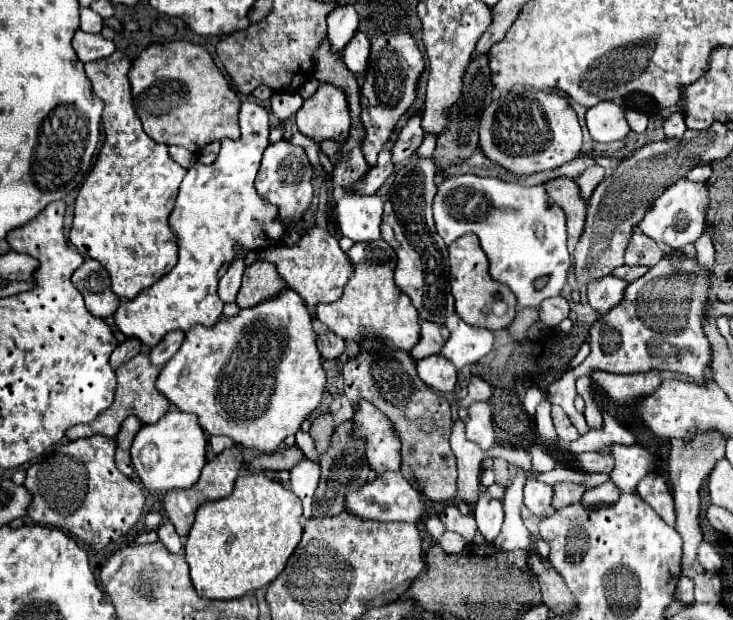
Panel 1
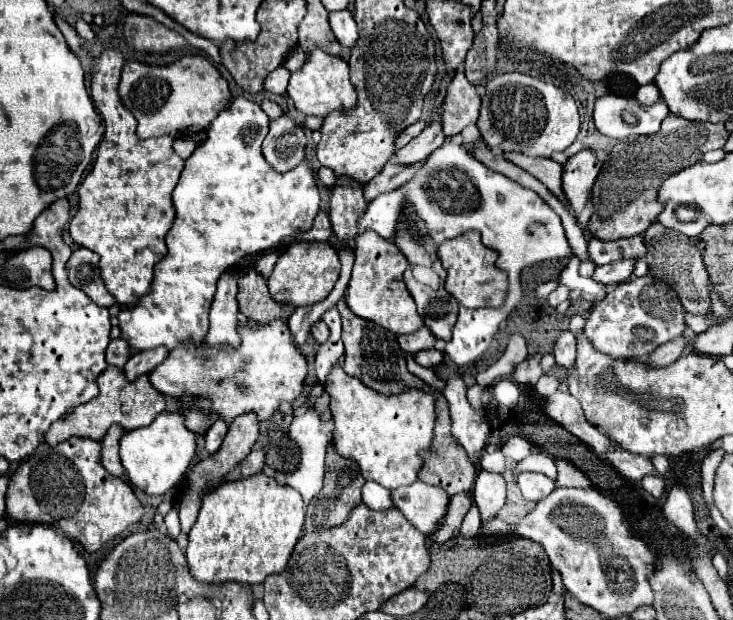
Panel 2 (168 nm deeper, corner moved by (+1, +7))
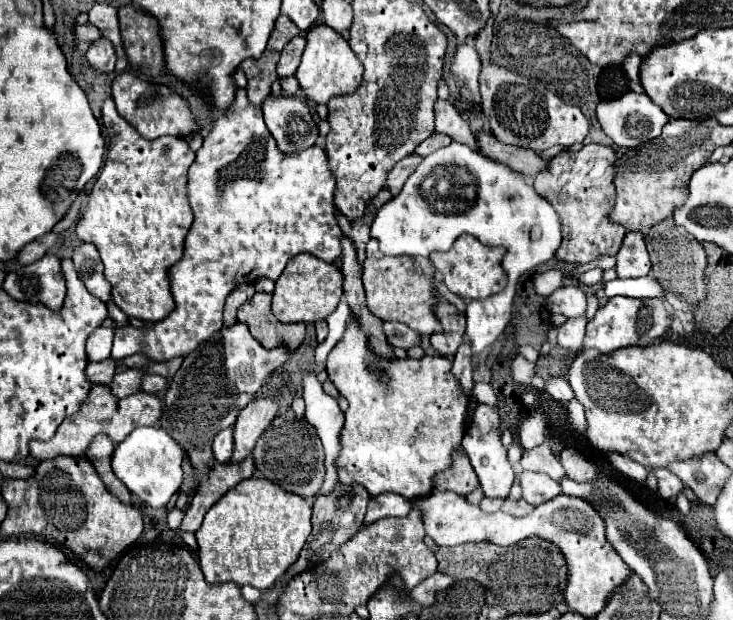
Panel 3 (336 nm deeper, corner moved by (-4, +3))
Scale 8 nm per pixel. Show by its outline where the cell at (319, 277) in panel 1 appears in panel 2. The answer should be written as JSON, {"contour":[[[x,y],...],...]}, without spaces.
{"contour":[[[294,242],[280,254],[272,276],[268,278],[268,288],[276,302],[288,302],[292,306],[310,306],[322,302],[334,288],[340,276],[338,252],[328,242]]]}

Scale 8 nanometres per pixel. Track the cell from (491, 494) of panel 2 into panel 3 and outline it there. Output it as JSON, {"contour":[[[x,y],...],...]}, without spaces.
{"contour":[[[479,404],[473,410],[471,422],[467,426],[467,432],[463,436],[463,450],[469,456],[481,488],[485,492],[485,496],[489,498],[507,498],[511,486],[513,486],[513,468],[511,462],[507,460],[507,448],[501,444],[501,428],[499,428],[501,420],[499,420],[499,412],[497,406],[487,406],[487,404]]]}

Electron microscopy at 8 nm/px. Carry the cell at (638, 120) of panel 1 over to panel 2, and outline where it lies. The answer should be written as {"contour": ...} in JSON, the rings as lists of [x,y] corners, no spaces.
{"contour":[[[654,84],[640,86],[638,92],[636,92],[636,100],[640,102],[640,106],[652,106],[660,100],[660,90]]]}

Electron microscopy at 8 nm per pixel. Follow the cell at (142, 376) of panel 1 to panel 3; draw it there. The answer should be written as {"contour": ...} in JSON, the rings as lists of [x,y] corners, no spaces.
{"contour":[[[91,386],[85,402],[81,404],[81,408],[71,414],[69,418],[65,418],[61,422],[61,426],[57,428],[55,436],[47,442],[43,440],[31,440],[29,442],[29,454],[37,460],[51,460],[57,456],[81,456],[89,442],[97,436],[97,434],[105,434],[109,436],[115,444],[119,444],[121,440],[125,440],[125,436],[135,428],[135,426],[153,426],[159,416],[161,416],[161,400],[153,394],[145,394],[145,392],[137,392],[133,396],[129,396],[127,400],[123,400],[125,406],[119,406],[121,400],[115,400],[109,394],[107,386]]]}

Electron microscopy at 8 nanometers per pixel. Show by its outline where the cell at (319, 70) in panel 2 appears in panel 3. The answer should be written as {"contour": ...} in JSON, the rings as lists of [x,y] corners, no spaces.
{"contour":[[[327,24],[311,26],[305,40],[307,40],[307,44],[305,44],[303,58],[301,58],[301,64],[295,72],[295,76],[301,84],[301,88],[305,90],[307,98],[317,104],[327,104],[329,98],[333,98],[337,94],[353,92],[357,88],[357,84],[361,82],[363,66],[361,66],[357,54],[351,50],[349,42],[339,32],[329,28]]]}

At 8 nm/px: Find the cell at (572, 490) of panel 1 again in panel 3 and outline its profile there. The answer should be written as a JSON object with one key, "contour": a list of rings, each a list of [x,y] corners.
{"contour":[[[565,448],[561,452],[561,464],[567,470],[567,476],[577,482],[589,482],[595,474],[597,468],[593,462],[589,462],[583,454],[579,454],[575,448]]]}

